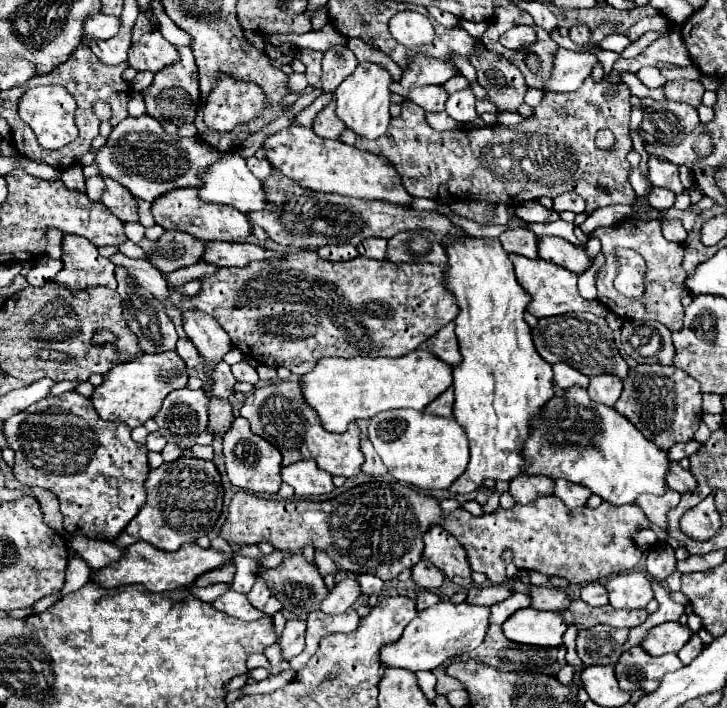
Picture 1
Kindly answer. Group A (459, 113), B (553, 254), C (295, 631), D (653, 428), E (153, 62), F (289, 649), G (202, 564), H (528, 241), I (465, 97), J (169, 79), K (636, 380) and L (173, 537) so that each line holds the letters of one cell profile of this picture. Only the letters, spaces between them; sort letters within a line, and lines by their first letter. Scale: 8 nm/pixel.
A I
B
C F
D K
E
G
H
J
L

